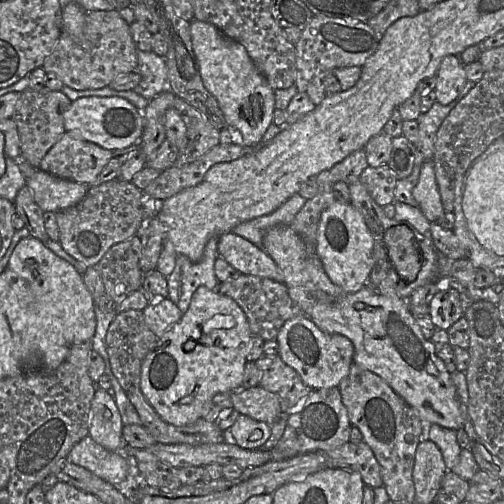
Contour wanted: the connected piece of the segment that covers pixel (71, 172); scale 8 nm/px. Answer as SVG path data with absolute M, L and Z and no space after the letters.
M65 132L40 163L40 170L65 180L90 184L108 164L112 151Z

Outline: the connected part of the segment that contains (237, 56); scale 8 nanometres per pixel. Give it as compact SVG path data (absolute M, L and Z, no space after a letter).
M193 19L190 22L190 34L202 82L216 98L227 127L241 134L244 146L259 143L272 123L276 109L274 90L259 72L245 47L226 37L213 24Z

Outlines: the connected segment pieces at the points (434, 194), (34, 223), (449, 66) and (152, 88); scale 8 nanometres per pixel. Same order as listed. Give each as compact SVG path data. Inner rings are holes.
M433 160L425 161L421 167L412 195L418 208L431 223L436 223L445 213L437 185Z
M27 185L18 191L14 205L16 213L23 219L30 236L39 239L45 245L50 238L44 227L44 211L35 202L32 191Z
M457 55L444 57L436 76L436 99L442 105L448 105L454 101L468 80L464 64Z
M138 50L137 59L138 66L135 71L141 75L141 80L133 90L117 91L107 86L96 90L78 91L64 85L61 92L72 102L81 97L119 96L127 99L138 110L143 111L149 101L157 95L169 91L168 68L165 57L158 56L153 51Z

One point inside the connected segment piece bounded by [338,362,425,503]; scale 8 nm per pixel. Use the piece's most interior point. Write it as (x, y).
(392, 429)

